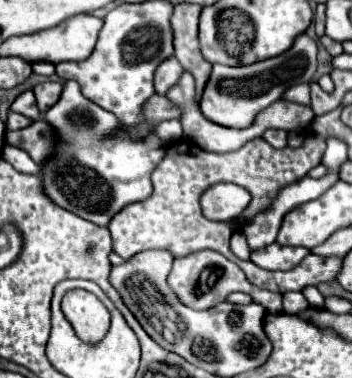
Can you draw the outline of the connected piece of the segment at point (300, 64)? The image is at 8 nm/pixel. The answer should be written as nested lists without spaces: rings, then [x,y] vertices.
[[[306,33],[298,35],[294,45],[274,59],[264,59],[246,67],[212,65],[212,73],[200,101],[202,113],[218,125],[240,129],[248,127],[264,107],[276,101],[276,95],[282,95],[286,91],[288,85],[310,83],[312,75],[316,73],[316,67],[318,67],[318,45]]]

